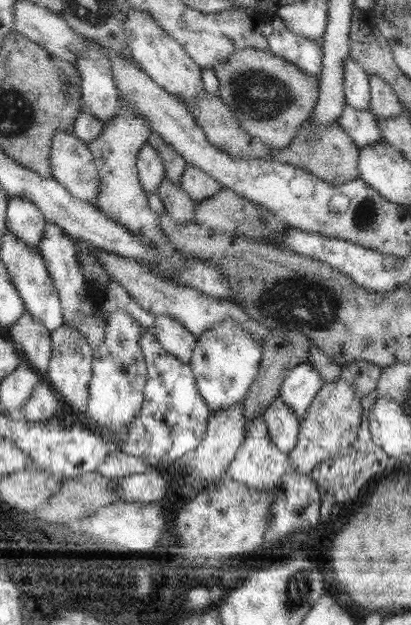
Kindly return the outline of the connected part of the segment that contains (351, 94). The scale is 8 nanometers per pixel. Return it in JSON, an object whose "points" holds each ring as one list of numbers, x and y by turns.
{"points":[[350,56,344,63,343,91,345,104,356,110,369,110,371,99,369,75]]}

